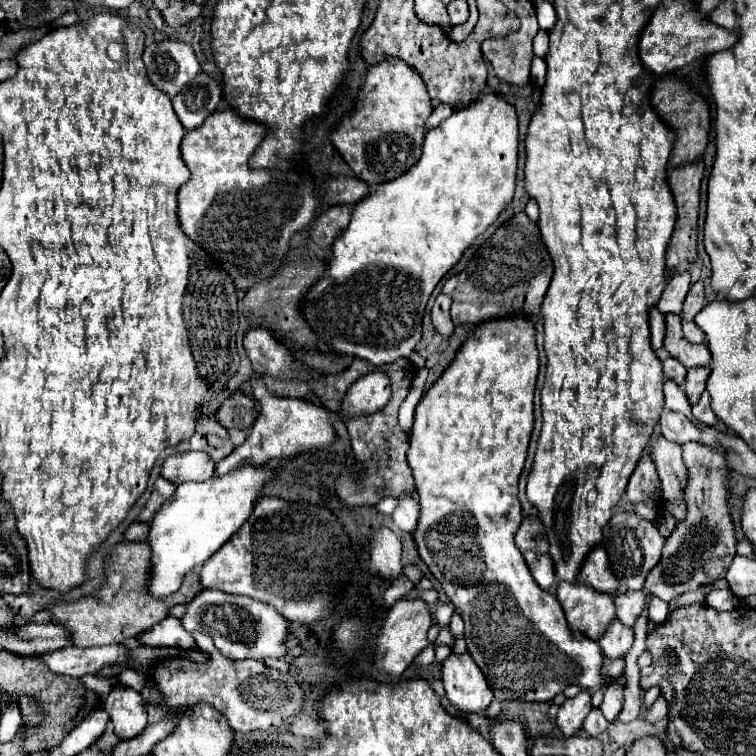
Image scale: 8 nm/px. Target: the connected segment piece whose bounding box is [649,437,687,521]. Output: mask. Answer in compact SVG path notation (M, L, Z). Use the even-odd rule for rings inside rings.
M659 437L651 447L651 455L655 459L661 483L663 483L663 499L665 499L665 509L671 511L677 521L683 519L685 515L685 501L683 501L683 487L687 481L687 469L681 459L681 445L665 441Z

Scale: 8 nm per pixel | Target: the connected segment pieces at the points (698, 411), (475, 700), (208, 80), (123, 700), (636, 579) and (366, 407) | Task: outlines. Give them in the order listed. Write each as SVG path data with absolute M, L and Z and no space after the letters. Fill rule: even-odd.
M705 391L703 395L701 395L701 399L699 399L699 403L697 405L693 405L693 415L701 421L701 423L705 423L705 425L717 425L717 415L713 413L713 409L711 409L711 397L709 397L709 393Z
M451 653L441 665L441 679L451 705L465 713L483 713L493 701L493 693L471 655Z
M199 73L173 99L173 109L187 131L199 127L221 103L221 85L207 73Z
M115 687L107 695L103 707L111 717L115 735L119 739L131 739L139 735L147 725L145 701L131 687Z
M619 511L611 517L607 527L603 529L603 547L609 555L611 567L615 575L629 587L629 589L641 589L645 575L659 563L661 559L661 547L665 539L659 535L657 525L647 519L639 519L633 511Z
M373 371L361 377L351 387L347 397L343 399L343 409L351 415L373 413L379 411L383 405L387 405L389 397L391 397L389 377L381 371Z

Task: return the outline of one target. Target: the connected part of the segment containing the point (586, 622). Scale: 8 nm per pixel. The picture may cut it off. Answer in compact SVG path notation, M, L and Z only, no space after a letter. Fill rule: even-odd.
M559 583L557 599L563 605L571 629L585 633L593 641L599 641L611 619L617 619L613 597L583 583Z

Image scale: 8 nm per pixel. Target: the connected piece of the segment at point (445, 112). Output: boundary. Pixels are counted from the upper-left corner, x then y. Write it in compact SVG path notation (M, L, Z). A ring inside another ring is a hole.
M439 105L439 107L435 107L433 115L427 119L427 129L437 127L437 125L439 125L443 119L447 119L451 113L453 113L453 107L449 107L449 105Z

